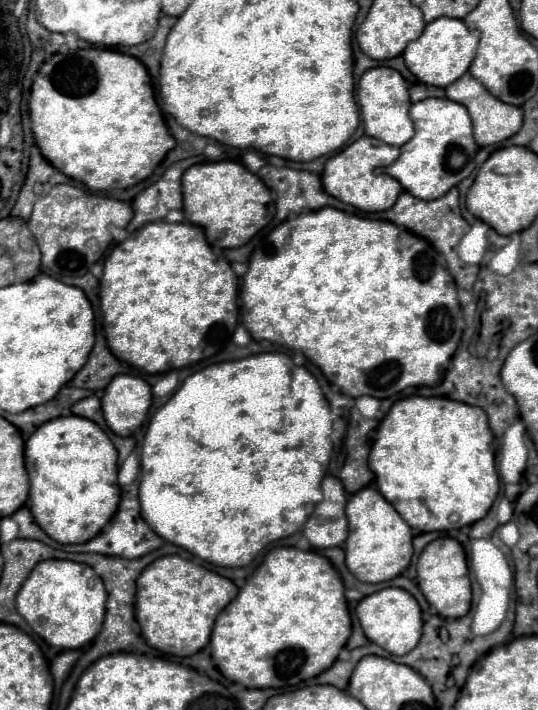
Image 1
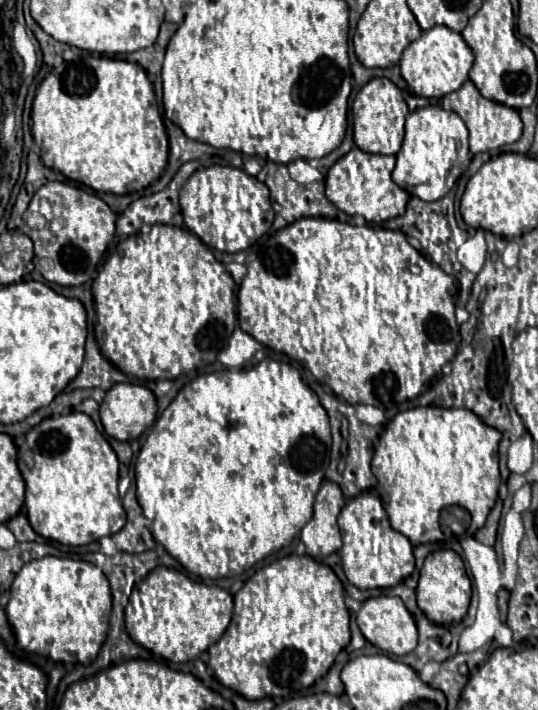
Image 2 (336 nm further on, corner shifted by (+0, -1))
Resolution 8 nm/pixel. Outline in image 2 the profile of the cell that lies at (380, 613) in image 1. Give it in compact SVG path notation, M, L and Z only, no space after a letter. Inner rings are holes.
M372 597L368 601L362 603L358 615L356 615L356 623L362 631L362 635L376 647L380 647L382 651L388 651L392 655L406 655L416 647L418 641L418 631L416 631L416 623L412 619L412 615L408 613L408 609L404 607L400 597Z

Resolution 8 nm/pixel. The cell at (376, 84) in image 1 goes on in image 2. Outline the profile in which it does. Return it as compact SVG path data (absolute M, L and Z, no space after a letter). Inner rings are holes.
M386 77L368 81L356 95L352 103L352 129L354 129L354 143L364 153L374 155L396 155L402 147L404 139L404 121L408 115L408 107L402 99L400 89Z

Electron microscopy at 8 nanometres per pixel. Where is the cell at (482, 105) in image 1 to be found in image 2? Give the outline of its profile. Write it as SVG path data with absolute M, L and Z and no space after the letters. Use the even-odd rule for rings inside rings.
M466 81L458 91L442 97L442 107L446 111L454 111L456 115L460 115L460 119L468 127L468 131L470 131L470 151L472 153L498 149L506 143L518 141L520 135L522 135L522 119L520 119L518 111L510 109L506 105L500 105L500 103L494 103L490 99L484 99L478 93L478 89L474 87L472 81Z

